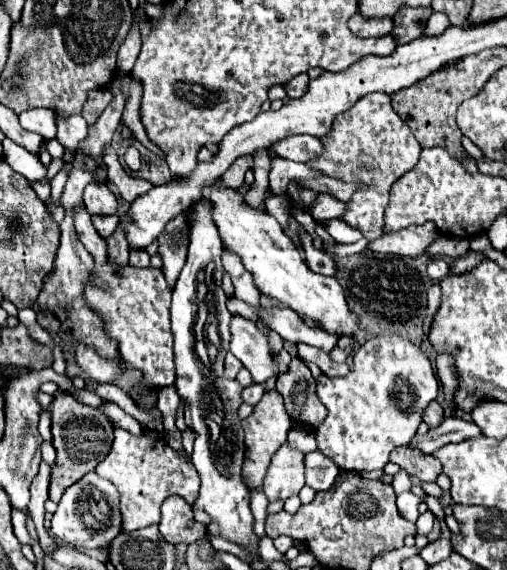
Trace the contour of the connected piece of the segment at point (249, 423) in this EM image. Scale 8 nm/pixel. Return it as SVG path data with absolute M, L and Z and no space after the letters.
M277 391L265 393L263 401L259 401L259 405L255 405L253 415L243 419L243 429L245 429L243 481L253 491L253 489L259 489L263 485L263 477L265 477L265 473L269 469L271 457L283 445L283 441L287 439L287 433L291 429L291 419L289 419L289 415L287 415L287 411L283 407L283 397L279 397Z

